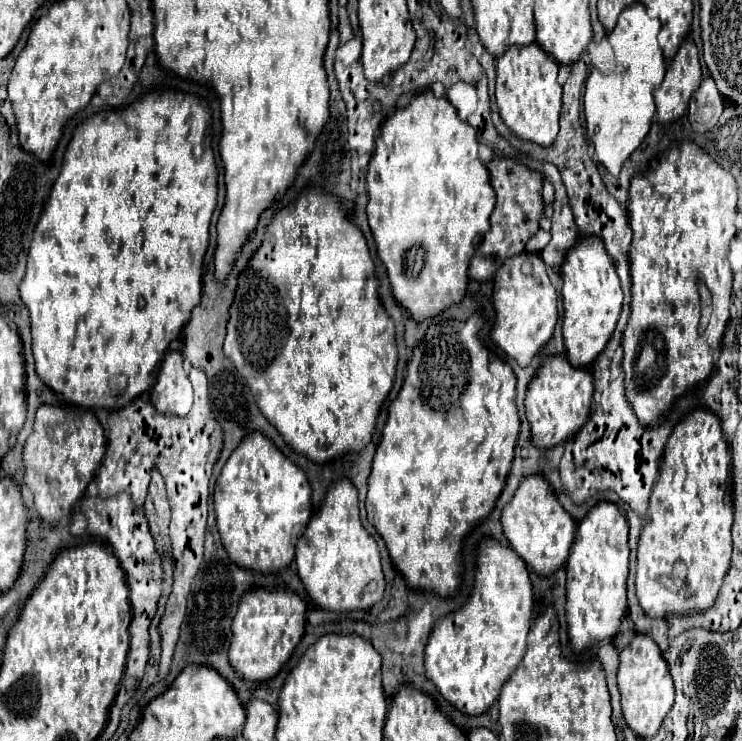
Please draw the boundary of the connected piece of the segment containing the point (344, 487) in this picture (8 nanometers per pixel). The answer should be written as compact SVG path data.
M337 481L329 489L321 509L315 517L311 517L305 537L299 539L295 563L309 597L325 611L349 613L371 609L383 599L385 579L381 571L379 547L361 525L357 489L351 481Z

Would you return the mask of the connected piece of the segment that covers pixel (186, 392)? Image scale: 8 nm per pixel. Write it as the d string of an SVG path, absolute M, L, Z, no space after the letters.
M175 349L165 353L157 383L151 391L151 403L159 413L185 417L191 411L193 387L183 369L183 357Z

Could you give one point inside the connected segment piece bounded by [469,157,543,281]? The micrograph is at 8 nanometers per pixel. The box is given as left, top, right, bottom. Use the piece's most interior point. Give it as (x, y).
(515, 220)

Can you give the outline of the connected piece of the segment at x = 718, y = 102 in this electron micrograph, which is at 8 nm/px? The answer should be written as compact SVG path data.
M705 77L689 103L689 121L693 131L707 133L719 121L723 109L725 101L717 91L715 81L711 81L711 77Z

